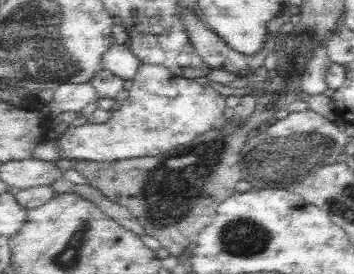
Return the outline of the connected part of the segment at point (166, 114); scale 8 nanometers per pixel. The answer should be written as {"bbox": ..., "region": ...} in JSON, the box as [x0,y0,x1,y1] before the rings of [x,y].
{"bbox":[56,62,226,161],"region":[[[140,62],[139,69],[132,77],[129,96],[112,110],[110,121],[72,126],[56,140],[56,148],[63,158],[122,161],[156,156],[190,143],[206,131],[220,129],[226,123],[224,94],[209,85],[199,85],[192,79],[177,77],[164,65]]]}

